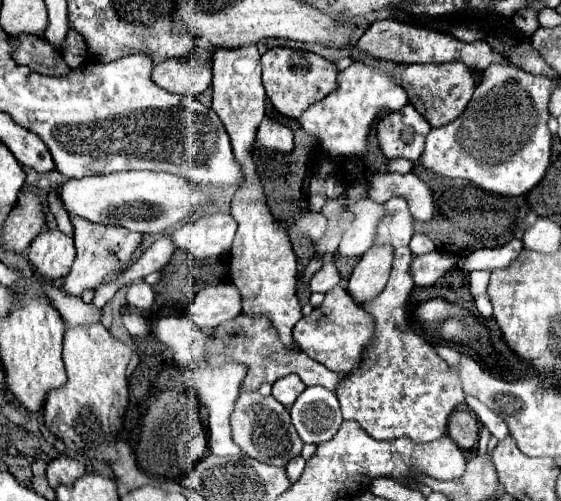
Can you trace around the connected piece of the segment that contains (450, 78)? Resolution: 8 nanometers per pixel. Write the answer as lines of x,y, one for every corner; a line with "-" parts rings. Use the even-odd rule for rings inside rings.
448,62
448,64
410,64
404,72
400,72
400,84
408,92
410,104
428,120
430,126
444,126
456,120
474,92
474,78
472,72
462,62

